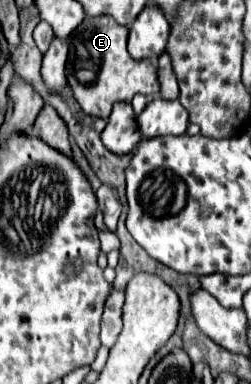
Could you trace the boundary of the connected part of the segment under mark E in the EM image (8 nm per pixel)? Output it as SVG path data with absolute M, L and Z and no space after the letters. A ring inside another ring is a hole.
M111 16L85 18L81 26L67 38L69 58L65 66L67 84L79 102L81 110L89 116L107 118L115 102L131 102L135 94L157 94L159 82L157 72L151 60L133 60L127 52L127 34L125 26L115 24Z

